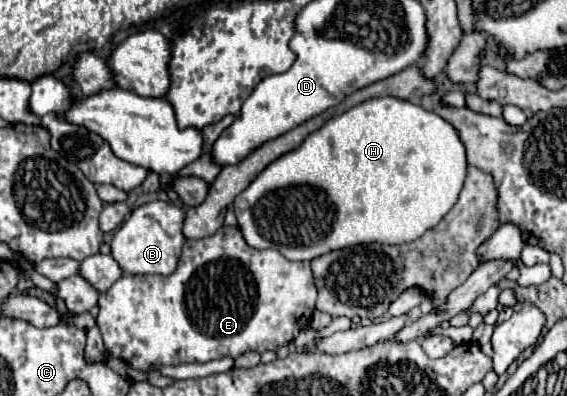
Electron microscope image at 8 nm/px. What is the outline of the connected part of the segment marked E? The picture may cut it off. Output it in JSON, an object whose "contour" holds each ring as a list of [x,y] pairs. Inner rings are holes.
{"contour":[[[223,225],[217,233],[213,233],[211,237],[203,237],[203,239],[197,239],[197,241],[191,241],[187,239],[185,245],[183,245],[183,253],[179,257],[179,263],[177,263],[177,269],[175,273],[171,275],[123,275],[121,279],[117,279],[111,289],[107,289],[105,293],[99,295],[99,315],[97,315],[97,327],[101,329],[101,335],[103,335],[103,341],[105,341],[105,349],[123,359],[125,363],[129,363],[133,369],[137,371],[149,371],[153,365],[181,365],[181,363],[207,363],[207,361],[213,361],[213,359],[223,359],[223,357],[239,357],[243,353],[249,353],[249,351],[257,351],[257,353],[265,353],[269,349],[277,349],[289,341],[293,341],[301,329],[305,329],[309,325],[309,319],[315,311],[315,297],[317,297],[317,289],[315,289],[315,283],[313,283],[313,275],[311,275],[311,267],[309,267],[309,261],[301,261],[301,263],[293,263],[293,261],[287,261],[279,251],[275,249],[251,249],[239,227],[227,227]]]}

